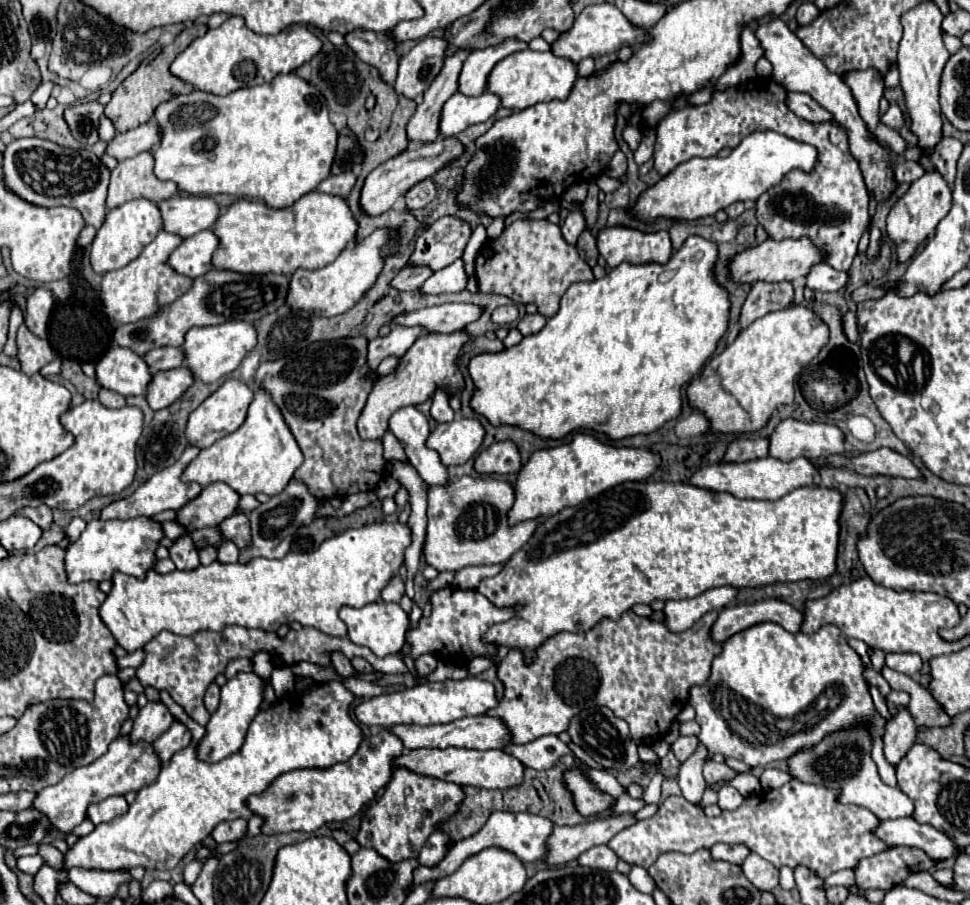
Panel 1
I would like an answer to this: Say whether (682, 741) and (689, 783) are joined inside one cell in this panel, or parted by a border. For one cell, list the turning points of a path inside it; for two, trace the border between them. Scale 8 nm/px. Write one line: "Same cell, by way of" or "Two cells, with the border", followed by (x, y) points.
Two cells, with the border (681, 762), (686, 761), (686, 759), (690, 757), (692, 753), (694, 753), (694, 751), (697, 749), (697, 744), (699, 740)

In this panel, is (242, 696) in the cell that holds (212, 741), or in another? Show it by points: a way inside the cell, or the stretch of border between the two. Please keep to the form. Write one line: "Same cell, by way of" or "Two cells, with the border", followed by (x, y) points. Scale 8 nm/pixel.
Same cell, by way of (232, 717)

